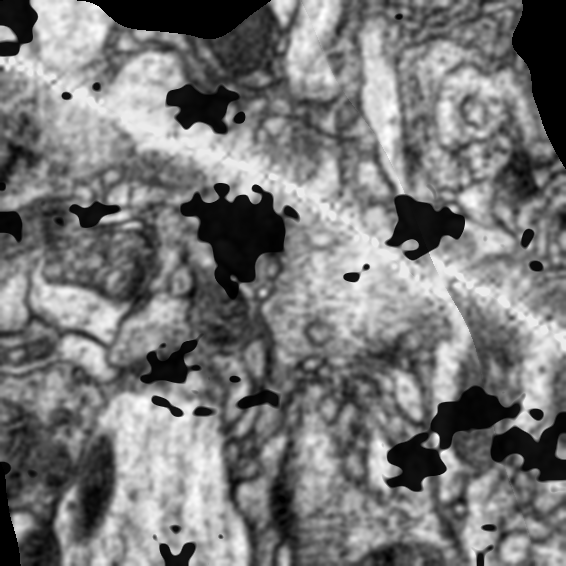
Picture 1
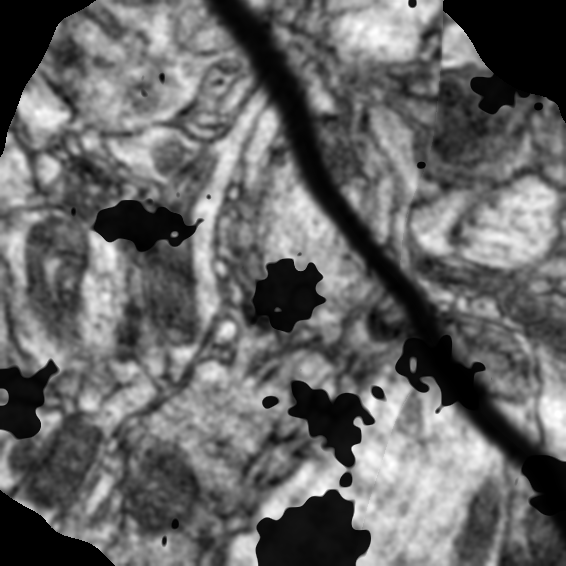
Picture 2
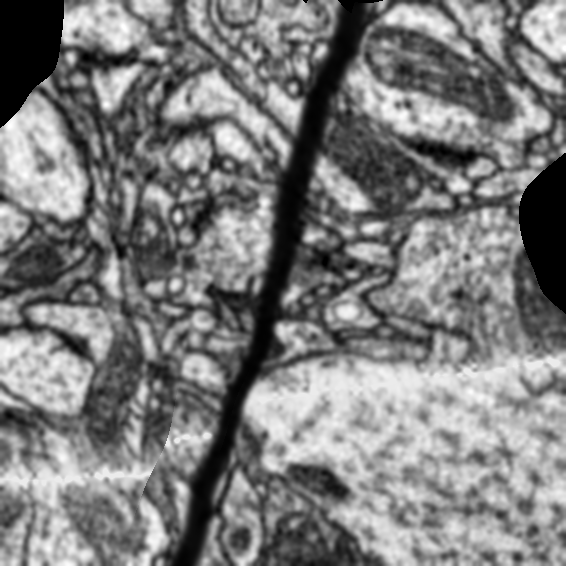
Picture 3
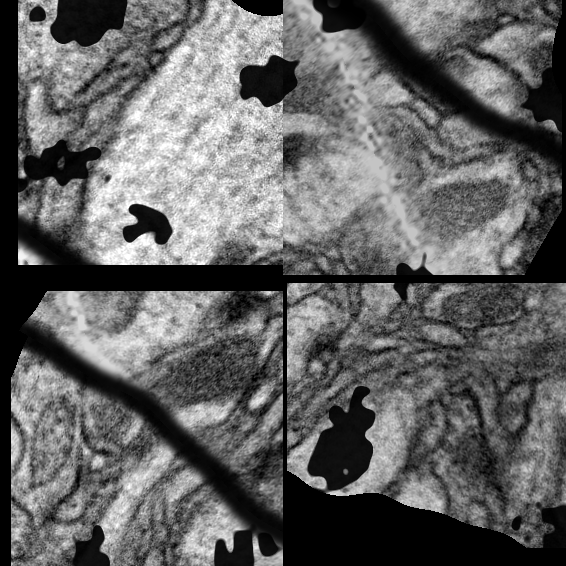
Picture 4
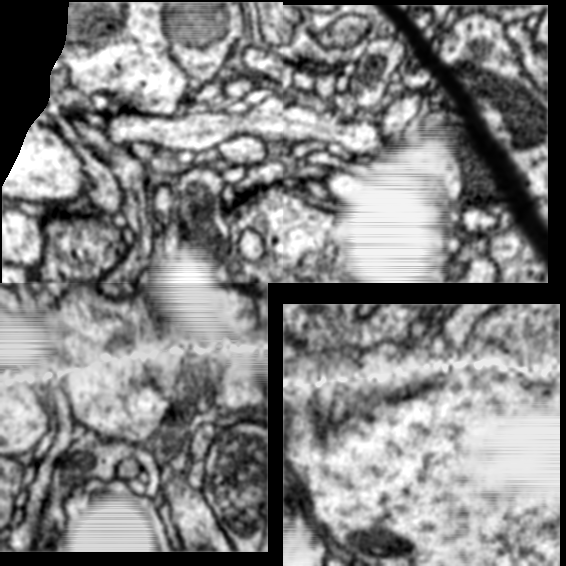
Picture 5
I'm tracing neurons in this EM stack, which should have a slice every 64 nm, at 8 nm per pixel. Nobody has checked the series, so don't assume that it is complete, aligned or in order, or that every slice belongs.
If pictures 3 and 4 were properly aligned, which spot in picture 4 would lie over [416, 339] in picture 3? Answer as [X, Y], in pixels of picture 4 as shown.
[118, 80]

